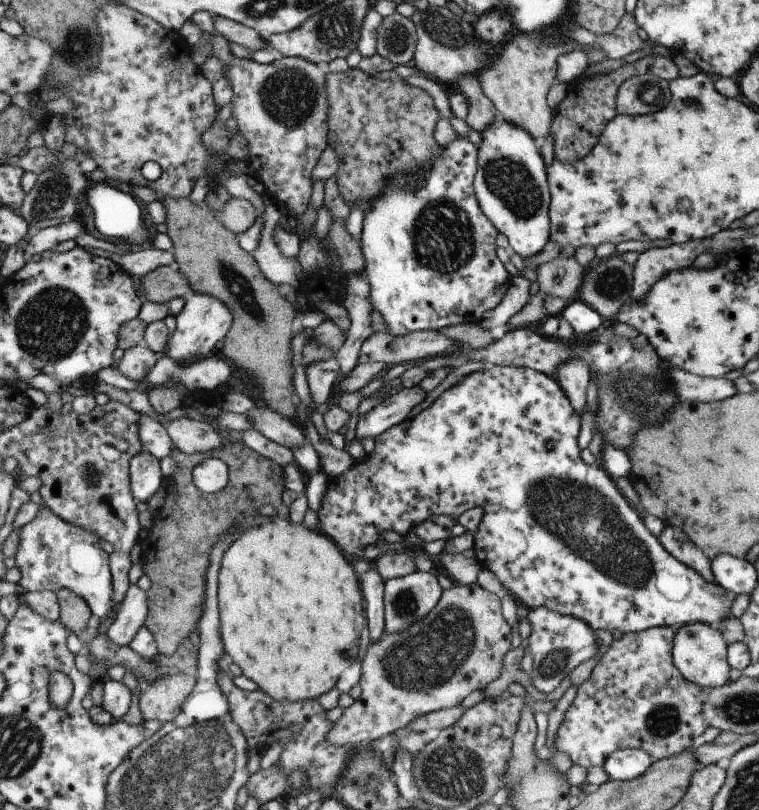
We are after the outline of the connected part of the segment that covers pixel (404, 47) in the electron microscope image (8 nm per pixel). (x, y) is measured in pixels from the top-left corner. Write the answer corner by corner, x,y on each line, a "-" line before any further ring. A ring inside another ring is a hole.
393,13
384,18
379,30
378,54
397,65
405,65
412,59
416,33
410,19

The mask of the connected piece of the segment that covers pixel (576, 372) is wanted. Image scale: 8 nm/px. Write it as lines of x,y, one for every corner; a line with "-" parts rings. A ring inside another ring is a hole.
571,358
557,368
554,379
557,386
565,394
569,404
571,404
571,408
579,414
579,420
581,420
586,405
587,366
579,358

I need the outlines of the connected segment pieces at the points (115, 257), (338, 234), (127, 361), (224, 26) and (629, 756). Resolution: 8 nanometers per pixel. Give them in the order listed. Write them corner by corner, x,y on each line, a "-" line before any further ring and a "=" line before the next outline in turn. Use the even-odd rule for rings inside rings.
156,247
143,248
143,250
137,250
135,253
127,251
127,254
122,255
111,252
109,258
115,264
119,264
132,277
141,278
163,266
173,266
175,270
180,269
173,253
=
335,220
332,225
329,239
332,240
339,258
341,258
341,269
346,277
351,272
366,272
366,259
362,250
362,242
355,240
347,230
347,220
=
143,342
142,345
129,348
124,352
118,367
126,378
143,382
157,365
158,360
159,356
=
215,15
213,17
214,27
221,32
231,43
237,43
244,48
258,51
263,48
271,49
267,39
262,38
255,30
243,25
242,23
229,20
225,16
=
625,748
609,754
602,764
611,780
625,781
640,776
651,766
649,754
637,748

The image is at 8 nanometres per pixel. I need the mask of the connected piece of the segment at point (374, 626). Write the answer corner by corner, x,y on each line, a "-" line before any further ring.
374,564
370,570
360,576
363,578
363,596
367,602
367,618
371,620
369,642
383,638
385,632
385,584
386,579
378,572

